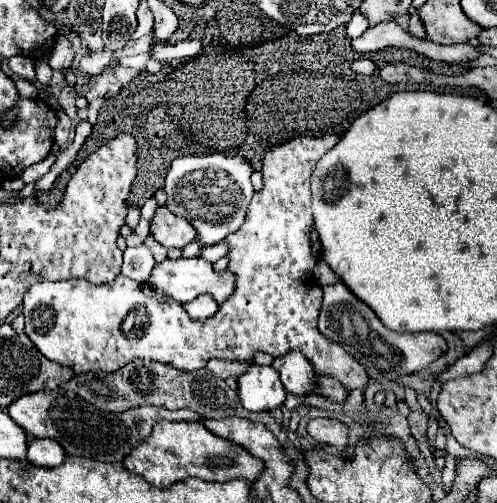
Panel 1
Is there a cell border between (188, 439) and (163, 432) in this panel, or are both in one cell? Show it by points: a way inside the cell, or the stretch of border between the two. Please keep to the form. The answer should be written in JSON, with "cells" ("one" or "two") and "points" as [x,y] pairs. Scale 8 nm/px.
{"cells":"one","points":[[175,439]]}

